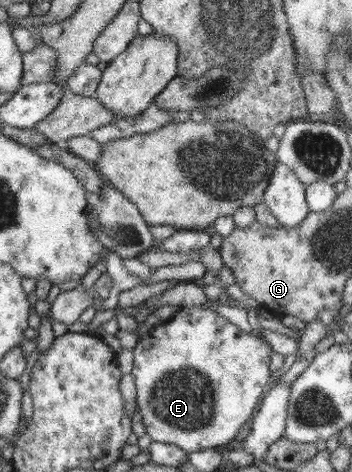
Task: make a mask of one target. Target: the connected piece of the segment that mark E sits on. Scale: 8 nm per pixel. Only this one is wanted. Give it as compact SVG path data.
M210 306L181 308L174 317L160 322L158 326L156 325L148 332L140 335L134 348L134 365L131 374L134 375L134 382L136 382L136 392L138 392L136 393L136 404L140 409L143 423L146 426L145 433L150 435L152 441L176 445L189 455L209 448L225 447L230 441L240 438L249 425L250 419L254 417L254 409L258 407L258 401L260 401L260 396L262 397L263 395L263 389L269 384L269 367L272 354L271 348L266 343L258 341L253 334L244 333L236 325L230 323L228 319L221 317Z

